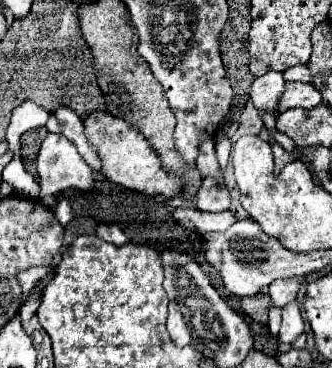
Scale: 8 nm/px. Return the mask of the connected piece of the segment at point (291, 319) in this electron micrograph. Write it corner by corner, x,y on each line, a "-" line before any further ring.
292,300
288,302
288,306
282,308
282,326
280,326
278,340
284,344
292,344
302,332
304,332
304,320
300,312
300,304

